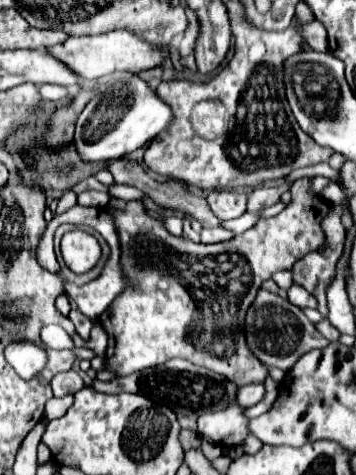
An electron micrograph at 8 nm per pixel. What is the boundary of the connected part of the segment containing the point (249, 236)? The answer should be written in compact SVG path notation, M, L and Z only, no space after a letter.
M300 178L292 184L292 202L274 218L256 222L244 234L234 236L228 242L218 244L196 244L184 236L172 236L164 224L152 218L142 202L124 202L120 198L110 198L108 206L114 208L114 226L118 228L118 238L122 242L122 274L134 280L134 288L126 288L122 296L116 296L110 304L110 322L112 322L112 340L106 350L106 366L110 372L118 376L128 376L142 368L152 368L154 364L164 364L170 358L184 358L192 364L206 366L234 384L244 386L252 382L264 382L268 376L268 368L260 364L248 350L244 338L244 316L256 292L262 288L286 298L286 290L278 288L274 280L268 280L278 270L290 270L296 260L322 248L324 232L320 228L326 202L306 206L306 178Z

